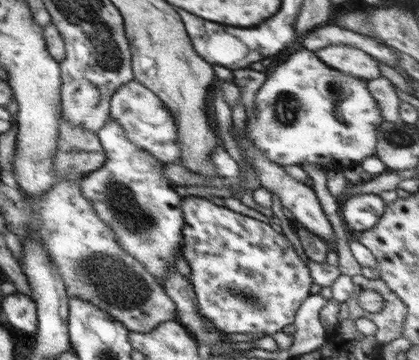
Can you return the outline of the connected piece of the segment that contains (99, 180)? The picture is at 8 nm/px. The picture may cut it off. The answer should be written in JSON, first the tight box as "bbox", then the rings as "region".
{"bbox":[81,119,183,285],"region":[[[107,119],[107,123],[97,131],[107,161],[103,167],[89,172],[81,178],[81,192],[91,202],[95,214],[115,232],[117,242],[134,258],[137,258],[162,285],[167,278],[167,270],[177,267],[175,254],[182,252],[183,211],[181,197],[175,185],[163,177],[164,163],[160,155],[143,151],[133,145],[125,129]]]}

